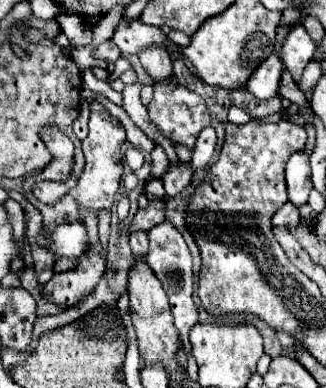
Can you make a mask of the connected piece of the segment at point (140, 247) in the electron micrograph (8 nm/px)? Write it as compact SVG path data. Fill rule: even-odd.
M134 231L130 235L130 247L136 261L142 261L148 255L148 235L144 231Z

